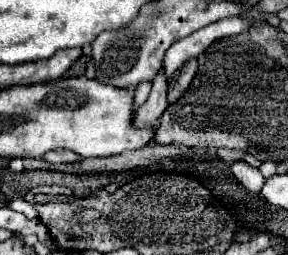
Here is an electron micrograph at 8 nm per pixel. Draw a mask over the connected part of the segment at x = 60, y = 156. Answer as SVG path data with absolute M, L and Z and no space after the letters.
M55 149L50 151L50 153L46 153L46 155L44 155L44 159L46 159L46 161L50 161L50 163L60 165L60 163L76 163L76 161L80 161L82 157L68 149Z

